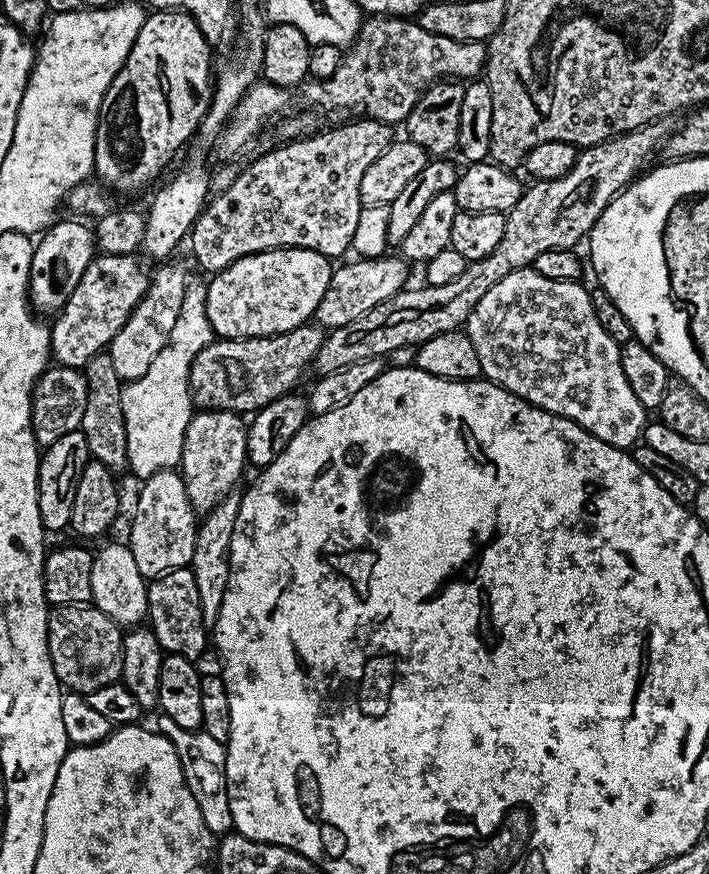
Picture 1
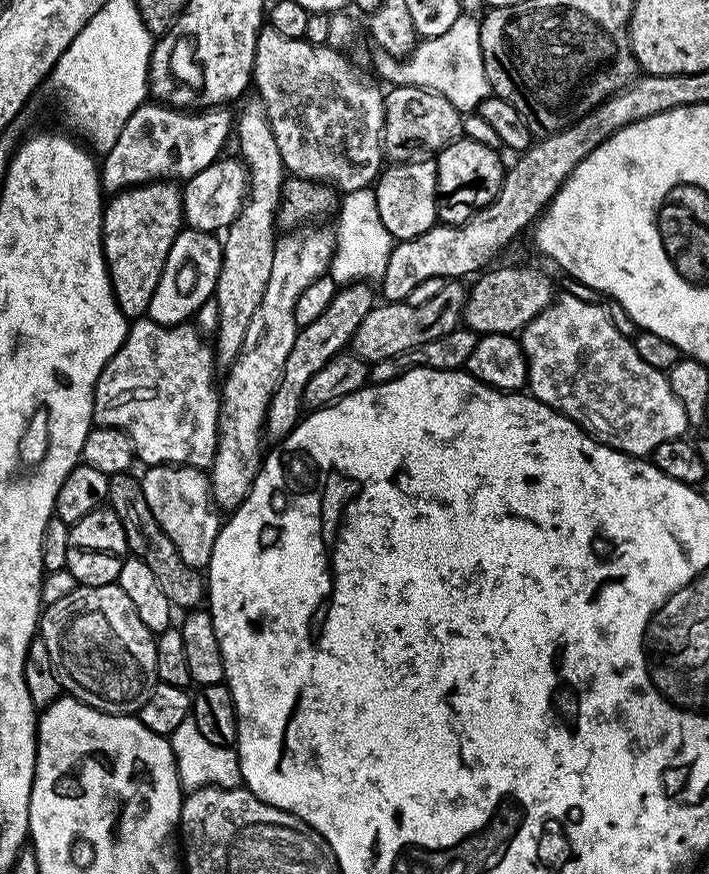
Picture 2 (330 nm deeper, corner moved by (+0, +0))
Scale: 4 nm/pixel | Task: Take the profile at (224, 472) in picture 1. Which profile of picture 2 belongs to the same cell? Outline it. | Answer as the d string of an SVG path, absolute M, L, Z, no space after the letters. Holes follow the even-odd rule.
M259 98L251 99L243 101L244 109L240 116L238 112L234 120L234 140L240 143L239 155L248 170L248 194L242 210L222 236L221 272L214 293L214 299L218 302L214 351L216 363L220 366L231 366L238 358L242 342L246 342L246 326L250 326L250 318L254 318L254 310L258 310L258 302L262 302L266 282L270 282L278 239L280 194L286 179L282 154L278 150L278 142L274 142L272 122L266 114L264 103Z

